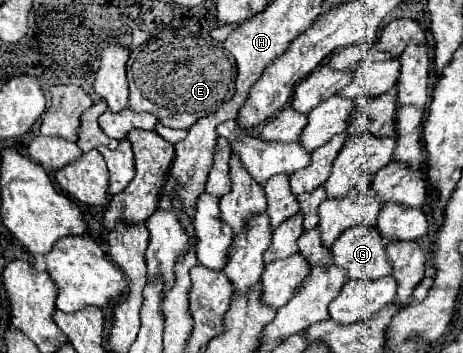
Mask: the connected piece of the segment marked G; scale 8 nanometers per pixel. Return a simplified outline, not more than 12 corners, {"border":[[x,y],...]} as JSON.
{"border":[[344,230],[334,264],[348,278],[376,280],[392,272],[378,230]]}

